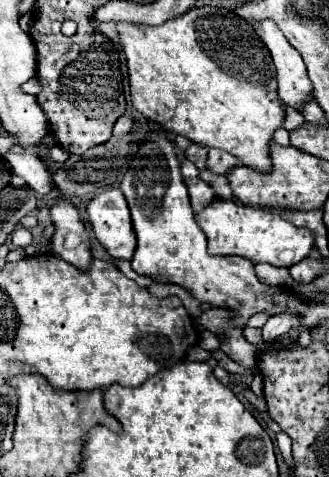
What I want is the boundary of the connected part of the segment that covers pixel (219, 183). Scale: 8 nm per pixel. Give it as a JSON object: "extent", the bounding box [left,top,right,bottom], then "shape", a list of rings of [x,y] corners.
{"extent":[200,171,232,199],"shape":[[[200,171],[200,177],[206,181],[206,183],[212,183],[212,189],[214,189],[214,193],[216,193],[216,197],[220,197],[220,199],[232,199],[232,189],[230,189],[230,183],[228,183],[228,179],[226,177],[216,177],[216,175],[212,175],[212,173],[208,173],[208,171]]]}

